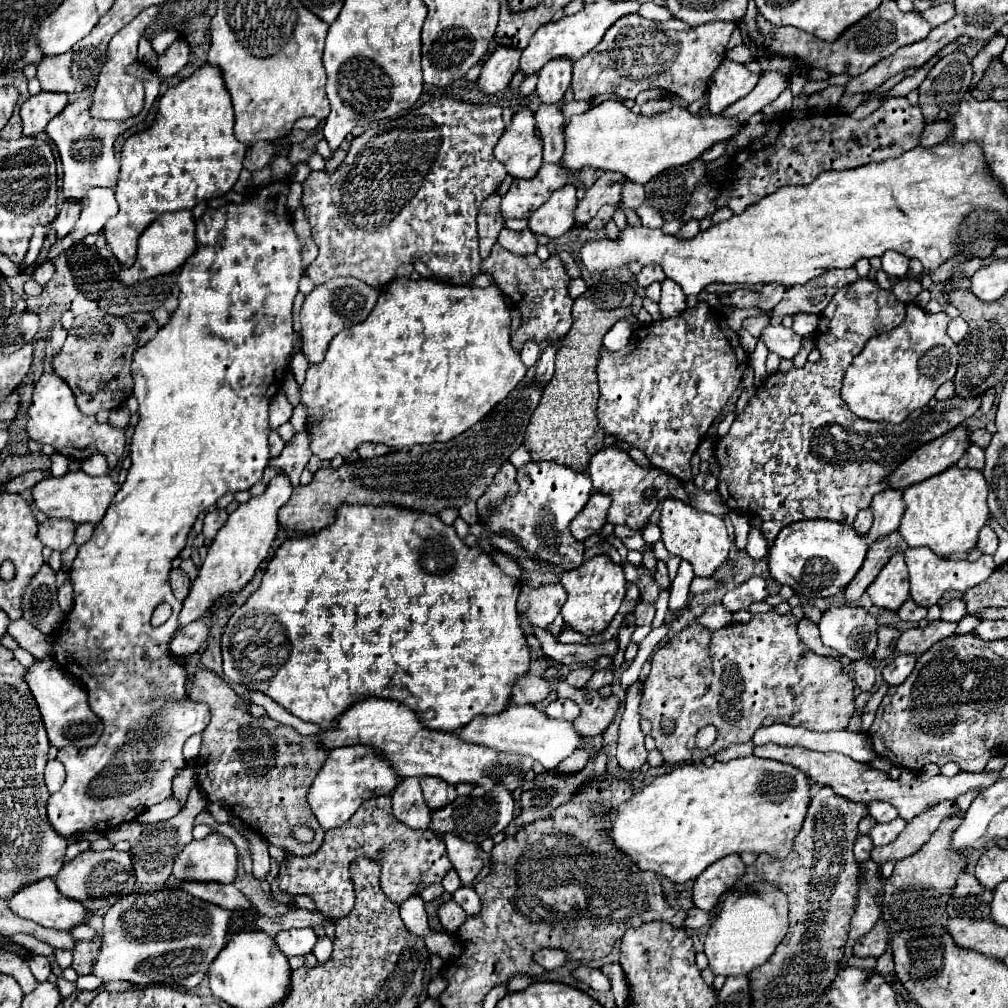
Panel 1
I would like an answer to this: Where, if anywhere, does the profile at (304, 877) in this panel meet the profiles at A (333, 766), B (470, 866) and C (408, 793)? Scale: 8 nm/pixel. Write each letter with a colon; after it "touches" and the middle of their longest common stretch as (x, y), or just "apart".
A: touches (358, 809)
B: touches (446, 851)
C: touches (403, 822)

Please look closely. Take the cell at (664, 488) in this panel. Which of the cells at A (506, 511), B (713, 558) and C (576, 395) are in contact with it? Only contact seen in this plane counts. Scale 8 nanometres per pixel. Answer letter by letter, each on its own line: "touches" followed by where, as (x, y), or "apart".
A: touches (591, 481)
B: touches (677, 498)
C: touches (592, 455)

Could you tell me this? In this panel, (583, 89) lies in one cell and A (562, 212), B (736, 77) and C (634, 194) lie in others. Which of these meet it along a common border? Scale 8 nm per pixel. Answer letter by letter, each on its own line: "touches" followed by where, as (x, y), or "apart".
A: apart
B: touches (713, 73)
C: apart

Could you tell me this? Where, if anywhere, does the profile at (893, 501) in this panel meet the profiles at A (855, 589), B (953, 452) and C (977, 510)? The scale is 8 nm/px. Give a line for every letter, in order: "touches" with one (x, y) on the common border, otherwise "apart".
A: touches (883, 536)
B: touches (896, 488)
C: touches (904, 509)

